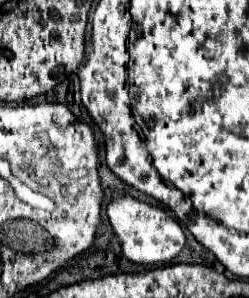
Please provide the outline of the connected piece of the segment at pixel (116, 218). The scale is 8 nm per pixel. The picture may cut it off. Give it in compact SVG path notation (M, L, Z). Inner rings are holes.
M121 196L107 206L107 216L115 234L121 240L123 254L135 264L171 262L185 246L185 232L181 224L159 206L135 200L133 196Z

